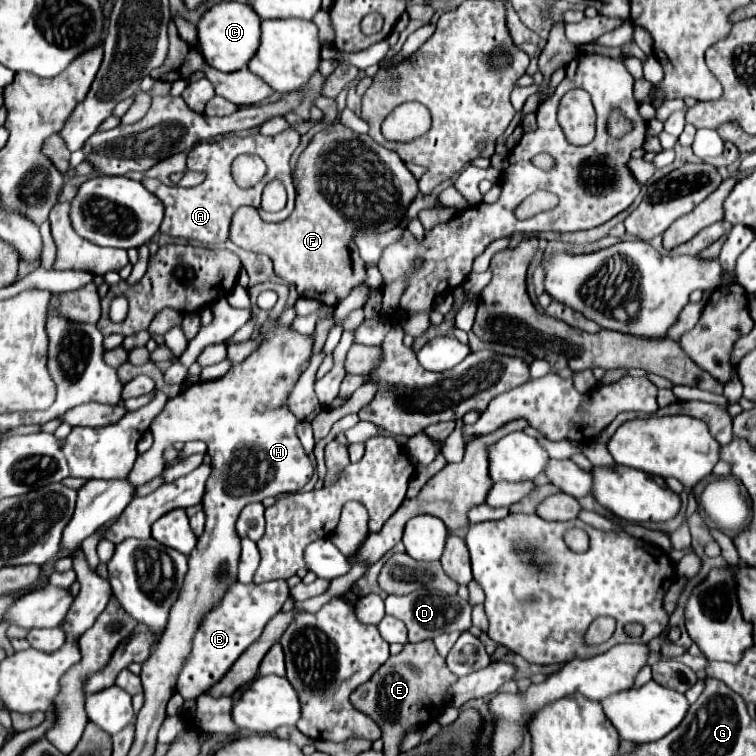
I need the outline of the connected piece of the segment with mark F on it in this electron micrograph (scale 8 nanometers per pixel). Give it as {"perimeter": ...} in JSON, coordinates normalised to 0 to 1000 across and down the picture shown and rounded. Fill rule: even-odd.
{"perimeter":[[[450,160],[439,163],[434,171],[413,181],[407,194],[392,213],[386,239],[392,247],[392,274],[381,290],[370,295],[354,295],[347,292],[340,276],[323,272],[307,287],[302,316],[325,332],[354,337],[362,345],[365,364],[373,372],[386,374],[397,393],[421,396],[431,403],[447,403],[463,388],[463,382],[484,372],[484,353],[481,345],[474,340],[466,311],[471,308],[471,303],[505,308],[526,300],[537,282],[537,274],[553,255],[553,239],[521,200],[500,192],[487,179],[468,176]]]}

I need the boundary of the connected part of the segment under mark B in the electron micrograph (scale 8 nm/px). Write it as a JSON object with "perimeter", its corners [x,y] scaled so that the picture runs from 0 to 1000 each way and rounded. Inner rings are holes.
{"perimeter":[[[373,766],[352,769],[344,774],[310,771],[302,779],[294,798],[270,816],[254,848],[254,864],[246,880],[241,882],[241,890],[235,893],[233,914],[243,925],[259,925],[270,919],[283,903],[288,903],[296,896],[296,890],[310,880],[310,874],[344,843],[352,824],[373,806],[381,787],[384,787],[381,774]]]}

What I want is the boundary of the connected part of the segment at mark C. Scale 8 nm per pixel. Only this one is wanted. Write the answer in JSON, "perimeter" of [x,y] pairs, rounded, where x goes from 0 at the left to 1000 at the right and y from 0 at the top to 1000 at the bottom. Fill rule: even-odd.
{"perimeter":[[[294,1],[280,7],[259,33],[259,49],[270,81],[288,94],[315,94],[328,86],[344,57],[344,22],[325,4]]]}

